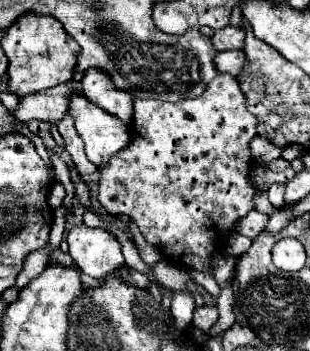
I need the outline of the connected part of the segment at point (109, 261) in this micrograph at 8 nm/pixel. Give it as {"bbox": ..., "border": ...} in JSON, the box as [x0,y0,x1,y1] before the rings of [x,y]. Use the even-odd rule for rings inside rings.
{"bbox":[68,224,124,280],"border":[[[84,224],[74,226],[68,234],[68,246],[78,268],[96,280],[124,266],[120,242],[102,228],[88,228]]]}

